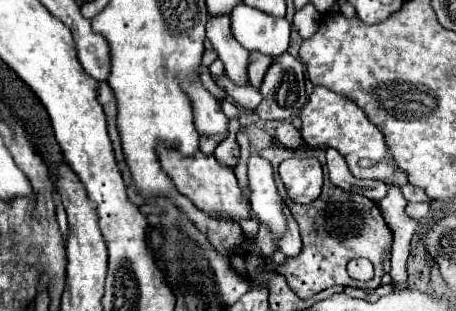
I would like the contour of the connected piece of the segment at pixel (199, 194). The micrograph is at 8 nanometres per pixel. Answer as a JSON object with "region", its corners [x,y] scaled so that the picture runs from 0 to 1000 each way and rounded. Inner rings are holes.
{"region":[[[349,466],[349,518],[357,550],[379,576],[388,614],[419,640],[419,653],[454,685],[458,698],[485,704],[485,711],[511,711],[524,717],[524,704],[550,704],[550,659],[546,640],[537,633],[533,608],[520,588],[520,569],[511,550],[502,550],[498,531],[485,531],[471,518],[467,498],[441,498],[441,486],[423,505],[401,505],[393,486],[379,486],[371,473]]]}

